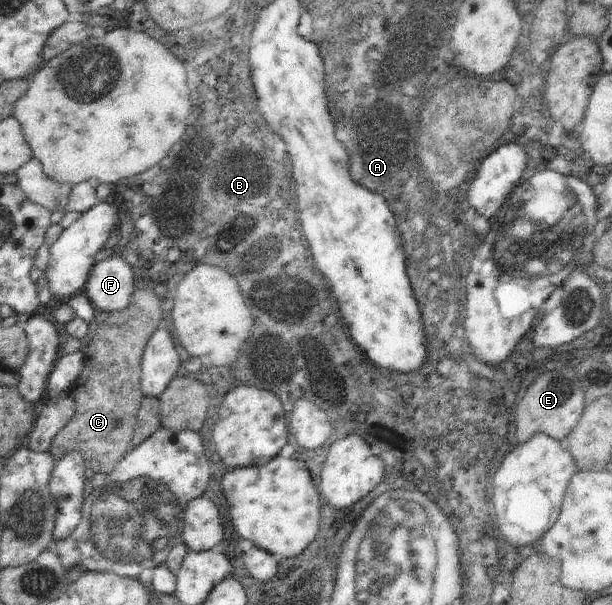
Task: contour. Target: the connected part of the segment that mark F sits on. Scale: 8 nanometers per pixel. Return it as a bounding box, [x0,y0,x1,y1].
[82,254,134,317]

